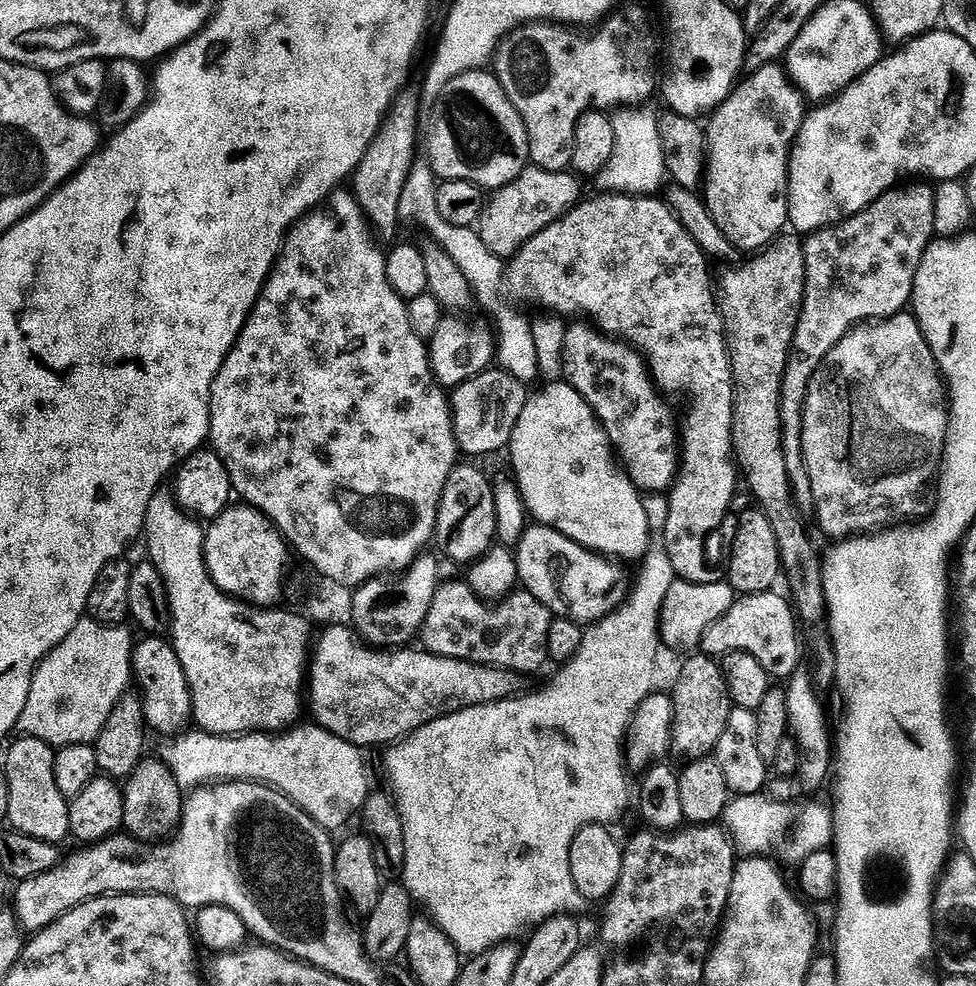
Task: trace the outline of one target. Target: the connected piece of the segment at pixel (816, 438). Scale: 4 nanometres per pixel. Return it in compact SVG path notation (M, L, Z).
M897 314L886 320L865 322L847 332L826 354L826 358L820 361L818 367L811 369L808 380L808 393L804 396L804 421L800 424L800 441L798 447L804 455L804 465L810 478L810 490L812 491L810 503L816 507L816 520L820 528L828 536L833 536L833 541L839 542L861 534L872 534L877 530L887 529L897 522L916 522L927 517L930 512L930 504L924 501L923 492L937 479L944 462L944 447L946 446L946 434L948 433L948 389L946 381L940 375L940 368L936 365L934 354L926 342L926 338L920 329L920 323L915 315Z

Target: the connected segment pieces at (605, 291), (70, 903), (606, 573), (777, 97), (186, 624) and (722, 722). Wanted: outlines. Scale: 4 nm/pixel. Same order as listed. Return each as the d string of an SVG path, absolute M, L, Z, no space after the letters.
M596 194L593 200L581 199L575 208L565 212L559 220L546 226L534 238L530 238L520 247L519 252L507 261L504 274L504 289L509 297L517 305L533 304L536 308L548 314L555 314L561 318L576 316L572 318L583 318L591 322L599 331L612 338L624 339L635 351L639 352L645 359L650 376L655 387L665 397L680 395L688 403L688 409L684 412L684 421L678 424L678 471L675 474L674 483L671 485L672 497L668 500L668 517L664 520L664 541L662 547L664 553L670 558L670 566L676 571L679 579L695 584L719 584L722 576L712 572L708 565L708 552L704 547L708 544L708 535L719 526L736 496L736 476L738 477L738 465L734 459L732 450L732 423L734 422L734 406L736 405L736 382L732 379L732 358L728 351L728 341L724 330L724 313L718 303L717 293L714 291L714 280L712 284L712 272L708 269L709 257L694 242L694 238L686 230L686 226L677 218L670 205L655 195L629 196L627 194Z
M246 780L216 782L211 786L200 786L187 793L180 827L167 842L160 842L153 846L148 842L134 840L127 834L117 834L109 836L107 840L102 840L99 844L81 847L81 852L76 852L73 856L65 855L60 865L54 870L29 880L21 880L15 885L16 923L25 933L35 934L80 904L85 904L87 900L93 900L99 896L131 896L133 894L168 896L188 910L199 910L206 906L222 906L224 909L234 910L234 914L242 918L249 933L253 937L256 936L255 939L259 943L280 949L284 944L282 936L278 936L278 932L270 926L268 920L264 919L264 916L252 906L244 884L240 884L240 876L236 876L236 860L232 860L232 824L236 824L236 816L244 812L249 795L250 785Z
M526 527L514 545L514 555L523 591L534 594L534 598L546 605L556 618L595 621L604 604L604 596L610 595L616 584L617 565L611 559L574 543L552 528Z
M779 63L767 64L762 66L754 73L745 75L743 79L737 83L732 89L732 93L726 98L726 102L722 102L722 106L718 106L715 112L711 113L710 119L706 124L708 134L708 170L706 179L702 185L702 199L707 204L710 214L714 218L714 222L718 222L718 226L722 230L722 234L726 234L726 238L730 238L730 242L734 247L744 254L759 254L781 235L789 227L788 222L788 163L792 157L792 145L796 143L800 127L806 115L805 97L801 96L800 89L792 82L791 76Z
M157 491L154 498L150 498L150 506L146 510L144 519L143 539L148 539L148 556L147 559L162 574L162 582L166 586L168 595L168 614L170 617L170 643L172 649L178 654L178 662L182 662L182 670L186 670L186 678L190 686L192 695L192 720L200 728L212 732L216 738L235 738L241 734L258 732L261 730L276 730L281 726L292 726L301 719L300 708L302 712L302 679L306 674L306 655L310 650L310 636L308 640L309 621L303 615L295 616L292 612L275 612L277 609L272 606L253 606L247 602L241 602L233 597L228 596L216 583L210 578L208 567L204 561L204 534L205 529L202 527L199 519L188 515L177 503L171 491Z
M692 654L680 668L676 676L676 689L670 695L674 702L674 726L672 727L671 747L689 761L708 758L715 753L718 738L726 730L726 722L733 710L730 690L726 686L724 669L713 657Z

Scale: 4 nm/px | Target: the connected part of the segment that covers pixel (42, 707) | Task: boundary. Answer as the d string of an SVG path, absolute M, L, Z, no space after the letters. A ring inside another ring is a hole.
M91 618L80 620L78 626L74 626L74 630L70 630L70 634L60 640L60 645L36 665L36 672L30 682L30 694L26 698L26 710L22 710L20 715L19 731L52 745L56 750L95 742L98 734L102 734L102 726L106 726L110 714L119 706L133 683L133 647L134 635L128 626L103 624Z

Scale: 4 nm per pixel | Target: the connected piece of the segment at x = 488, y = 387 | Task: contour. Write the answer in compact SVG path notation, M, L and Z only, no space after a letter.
M488 368L456 386L450 394L457 447L472 456L492 454L511 443L514 426L525 409L527 387L501 368Z

